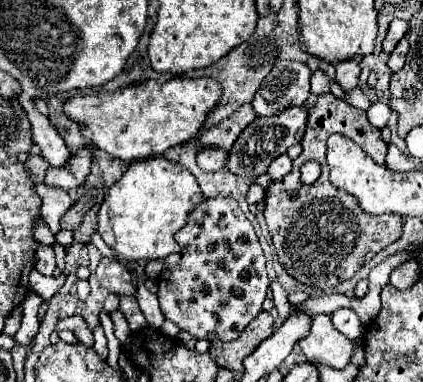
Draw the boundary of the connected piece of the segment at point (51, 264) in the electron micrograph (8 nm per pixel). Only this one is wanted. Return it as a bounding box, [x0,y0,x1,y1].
[35,244,55,276]

